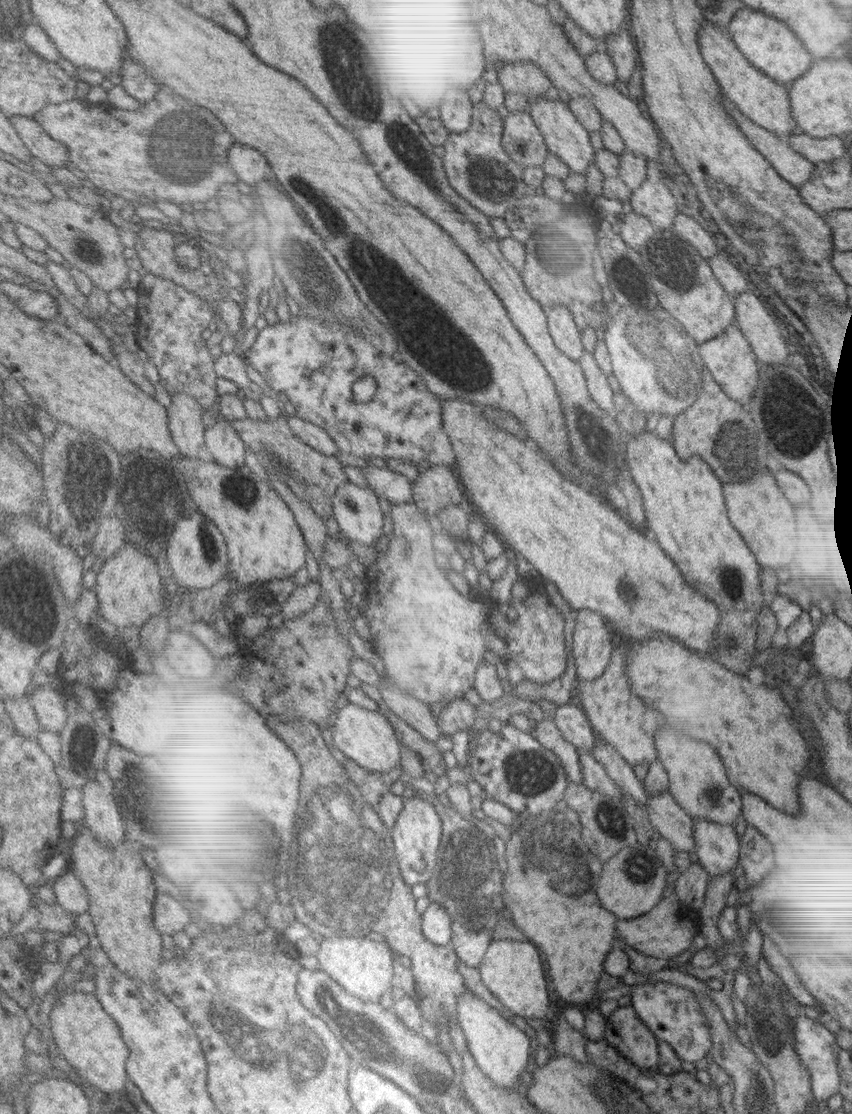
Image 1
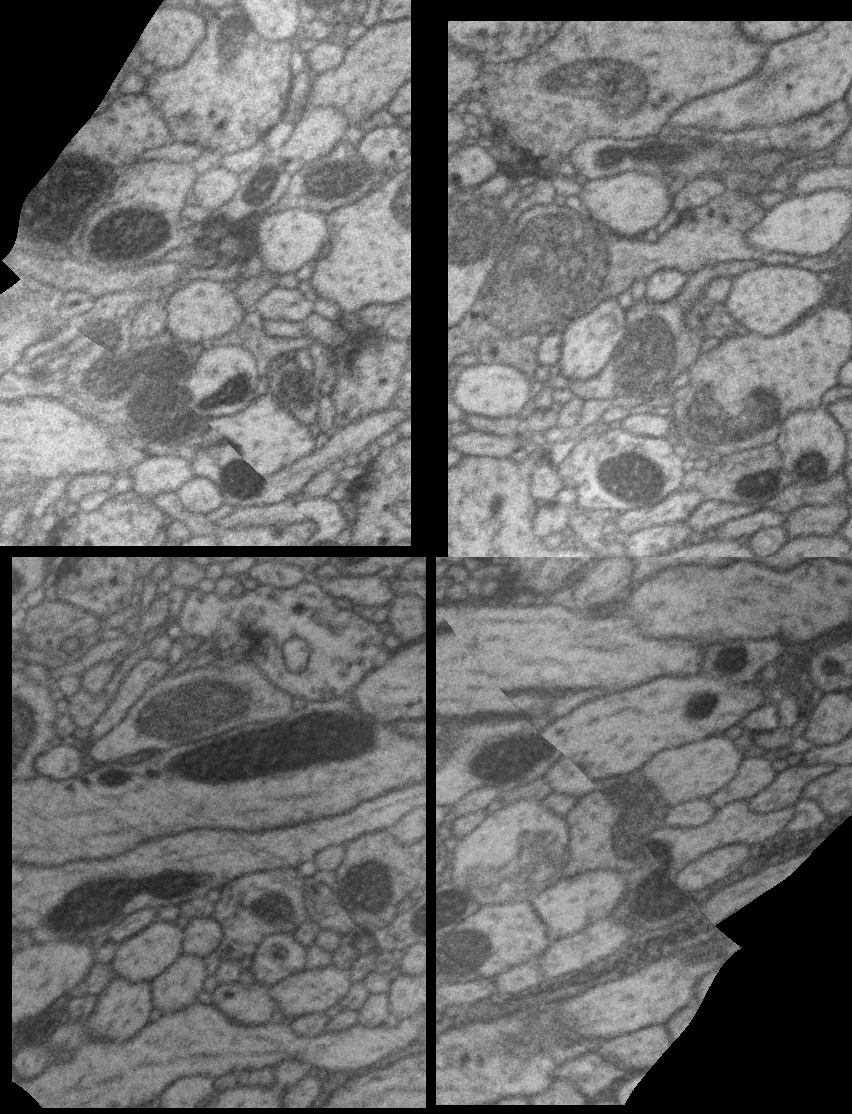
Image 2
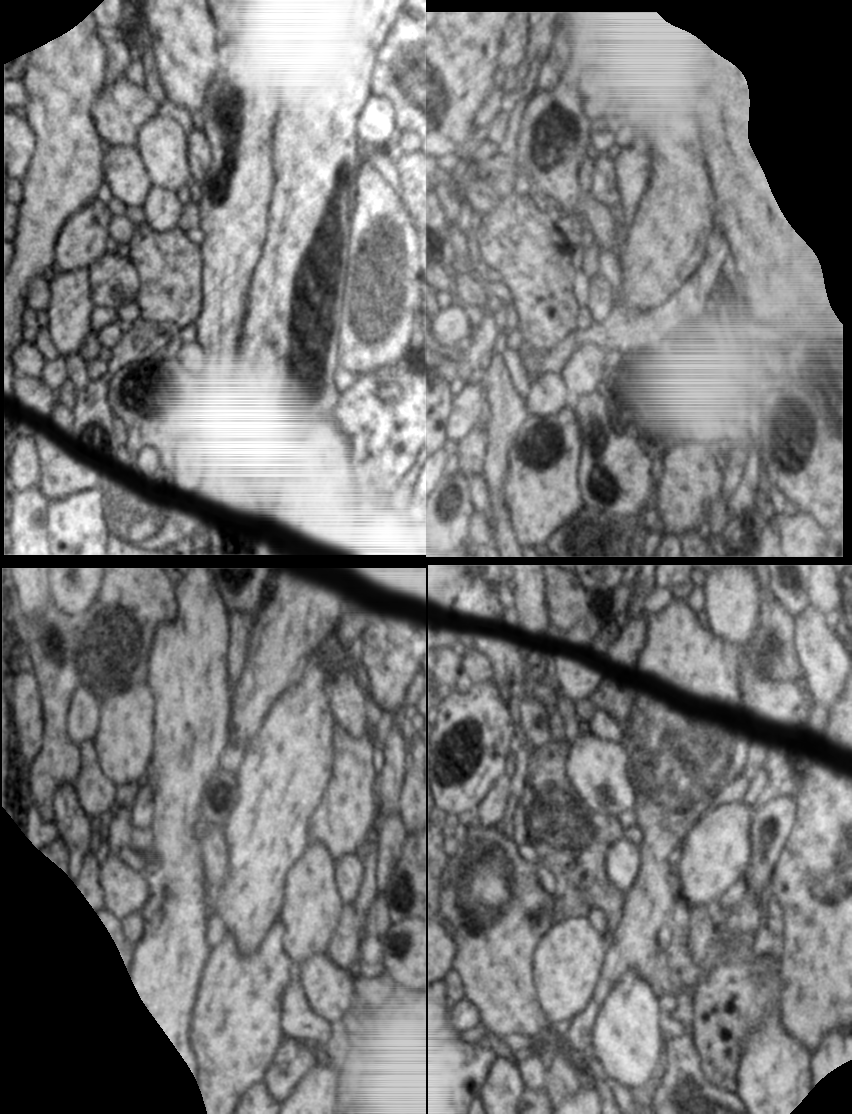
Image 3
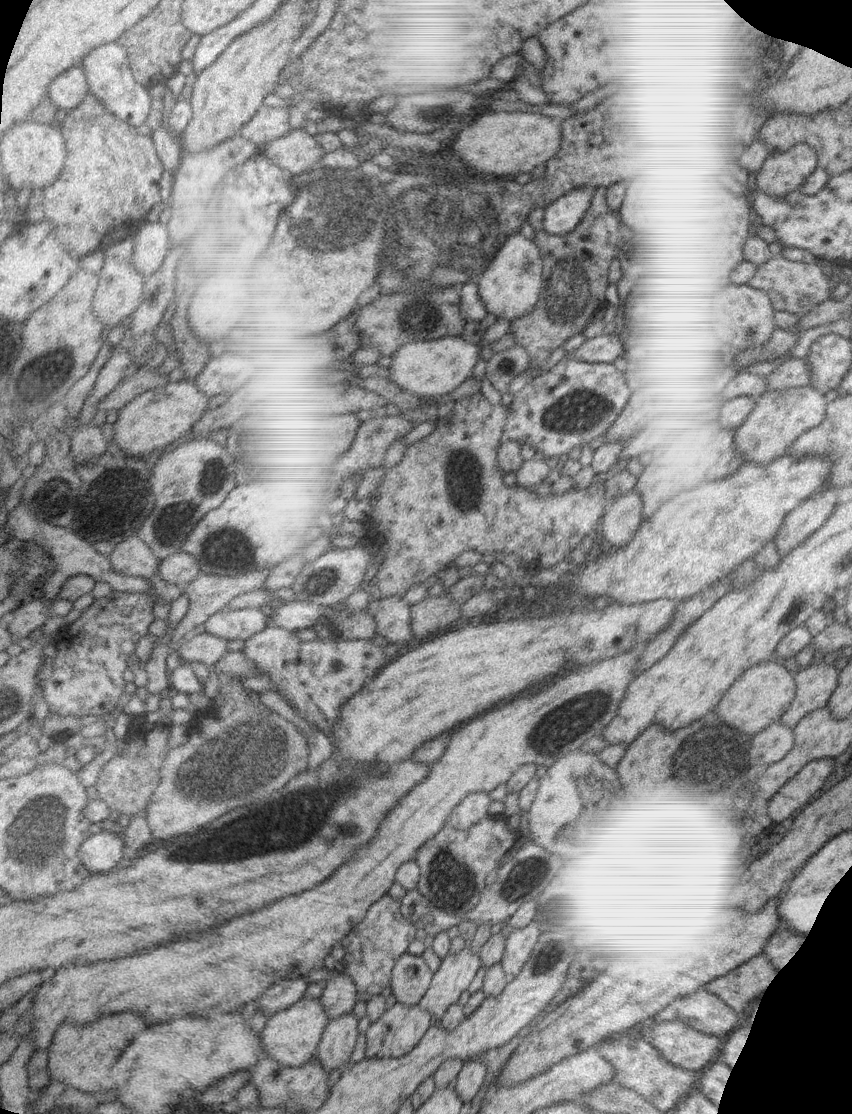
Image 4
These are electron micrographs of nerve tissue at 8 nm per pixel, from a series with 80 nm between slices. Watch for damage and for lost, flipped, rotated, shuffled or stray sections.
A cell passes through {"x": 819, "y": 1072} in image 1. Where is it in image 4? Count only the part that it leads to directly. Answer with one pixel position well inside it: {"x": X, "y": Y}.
{"x": 827, "y": 224}

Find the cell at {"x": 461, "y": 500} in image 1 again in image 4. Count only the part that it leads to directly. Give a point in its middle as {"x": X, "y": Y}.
{"x": 392, "y": 615}

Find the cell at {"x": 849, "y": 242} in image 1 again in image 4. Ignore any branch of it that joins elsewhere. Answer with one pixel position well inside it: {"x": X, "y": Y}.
{"x": 683, "y": 1046}

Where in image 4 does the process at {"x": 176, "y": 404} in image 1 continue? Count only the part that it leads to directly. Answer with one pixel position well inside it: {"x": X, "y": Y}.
{"x": 132, "y": 558}

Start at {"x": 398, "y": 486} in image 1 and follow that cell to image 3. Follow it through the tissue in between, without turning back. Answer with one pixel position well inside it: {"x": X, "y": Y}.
{"x": 431, "y": 470}

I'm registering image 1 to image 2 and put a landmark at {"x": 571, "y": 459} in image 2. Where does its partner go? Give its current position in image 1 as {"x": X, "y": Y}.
{"x": 469, "y": 749}

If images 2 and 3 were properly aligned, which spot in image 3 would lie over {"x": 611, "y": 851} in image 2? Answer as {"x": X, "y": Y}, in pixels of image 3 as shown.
{"x": 108, "y": 597}

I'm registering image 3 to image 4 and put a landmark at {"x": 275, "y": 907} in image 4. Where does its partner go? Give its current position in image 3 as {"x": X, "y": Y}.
{"x": 267, "y": 219}

